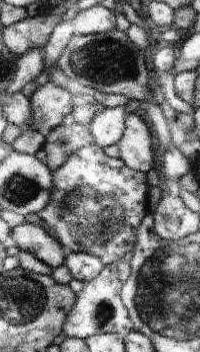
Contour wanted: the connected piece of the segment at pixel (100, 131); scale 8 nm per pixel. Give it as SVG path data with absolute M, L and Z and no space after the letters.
M127 106L114 107L114 109L102 109L94 123L92 123L92 131L98 137L98 143L102 147L120 143L126 131L126 117L128 117Z

